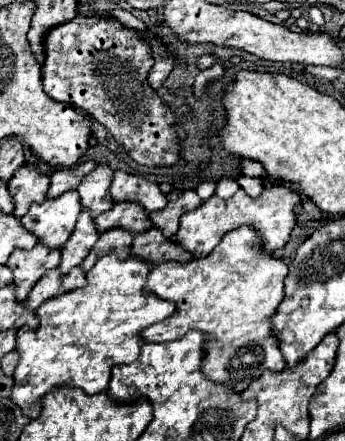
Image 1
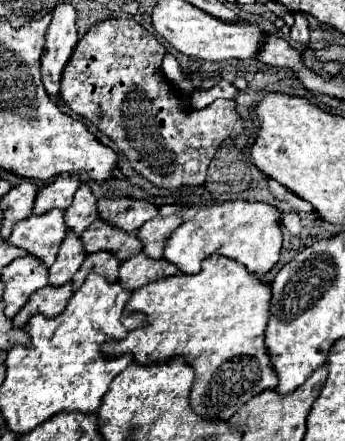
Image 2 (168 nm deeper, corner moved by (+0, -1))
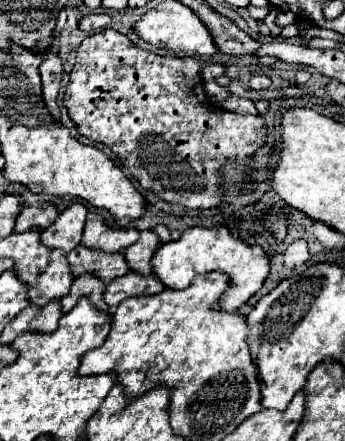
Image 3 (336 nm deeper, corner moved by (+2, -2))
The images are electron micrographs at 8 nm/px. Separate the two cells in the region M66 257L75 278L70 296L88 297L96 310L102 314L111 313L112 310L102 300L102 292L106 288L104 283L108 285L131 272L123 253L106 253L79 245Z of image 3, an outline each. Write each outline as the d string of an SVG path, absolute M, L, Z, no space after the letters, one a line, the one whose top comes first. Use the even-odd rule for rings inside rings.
M79 245L66 257L75 279L84 274L92 274L108 285L131 272L123 253L106 253Z
M92 274L78 276L70 288L70 296L74 296L74 298L88 297L92 300L91 304L94 305L96 310L102 312L102 314L109 314L112 310L109 309L105 300L102 300L102 292L105 292L104 288L106 288L104 283L102 279Z

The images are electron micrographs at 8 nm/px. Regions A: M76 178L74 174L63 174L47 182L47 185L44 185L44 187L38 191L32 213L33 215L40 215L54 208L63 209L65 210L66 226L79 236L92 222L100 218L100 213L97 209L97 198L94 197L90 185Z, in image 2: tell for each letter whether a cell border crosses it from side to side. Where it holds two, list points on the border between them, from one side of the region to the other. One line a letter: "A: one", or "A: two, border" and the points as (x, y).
A: two, border (81, 181), (73, 194), (71, 203), (65, 210)

